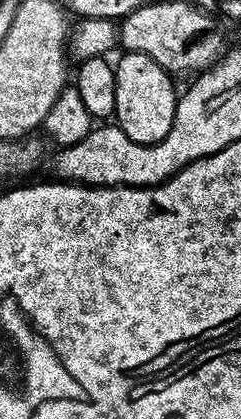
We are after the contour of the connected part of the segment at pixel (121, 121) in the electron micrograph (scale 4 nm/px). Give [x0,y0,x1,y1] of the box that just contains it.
[115,52,179,144]

